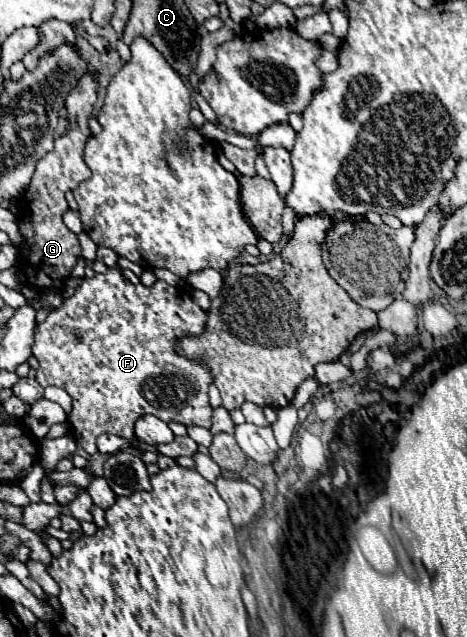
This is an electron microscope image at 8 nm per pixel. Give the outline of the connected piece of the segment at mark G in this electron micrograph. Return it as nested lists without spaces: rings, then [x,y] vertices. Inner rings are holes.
[[[88,73],[80,79],[76,89],[66,97],[70,127],[64,135],[56,137],[54,151],[46,153],[36,163],[36,171],[32,175],[30,187],[18,203],[16,221],[20,227],[20,235],[28,245],[26,249],[20,251],[20,271],[24,275],[24,281],[28,285],[34,285],[38,291],[60,289],[64,285],[64,279],[72,273],[76,259],[80,255],[78,235],[64,225],[62,215],[68,211],[68,203],[64,195],[68,191],[74,191],[78,183],[90,177],[90,169],[84,163],[84,147],[90,137],[88,117],[92,113],[92,103],[96,103],[96,89],[98,87],[92,75]]]

